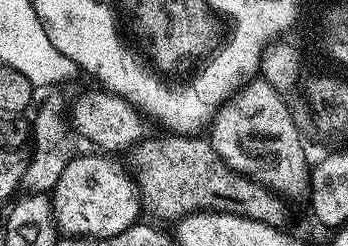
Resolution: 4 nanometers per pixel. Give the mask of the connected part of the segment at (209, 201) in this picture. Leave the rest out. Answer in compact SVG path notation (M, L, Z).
M169 134L168 137L163 140L157 140L151 144L150 142L142 143L138 145L135 150L135 155L137 155L137 172L135 171L135 183L137 185L138 193L141 197L142 205L146 209L149 208L158 216L161 220L170 220L170 222L176 222L183 216L190 216L193 212L230 212L236 216L246 216L252 220L258 220L263 222L267 226L272 228L284 229L286 227L285 223L289 220L289 212L285 209L285 204L280 200L278 193L274 191L271 187L266 187L264 184L259 183L257 180L253 179L252 176L240 176L234 168L229 168L221 161L220 154L213 149L212 144L209 143L208 139L201 138L201 140L196 140L198 137L193 134Z

